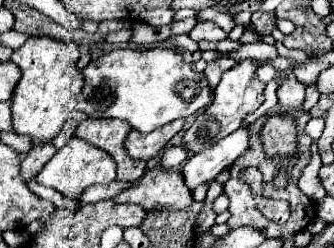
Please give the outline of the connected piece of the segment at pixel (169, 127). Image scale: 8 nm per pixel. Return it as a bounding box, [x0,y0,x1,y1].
[125,120,185,162]

